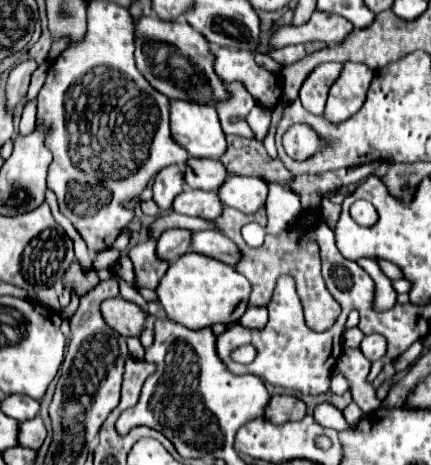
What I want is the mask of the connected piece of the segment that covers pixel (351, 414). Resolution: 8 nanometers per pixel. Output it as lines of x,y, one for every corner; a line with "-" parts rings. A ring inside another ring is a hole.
351,402
344,410
343,415
350,426
354,426
359,420
365,415
364,412
356,405

